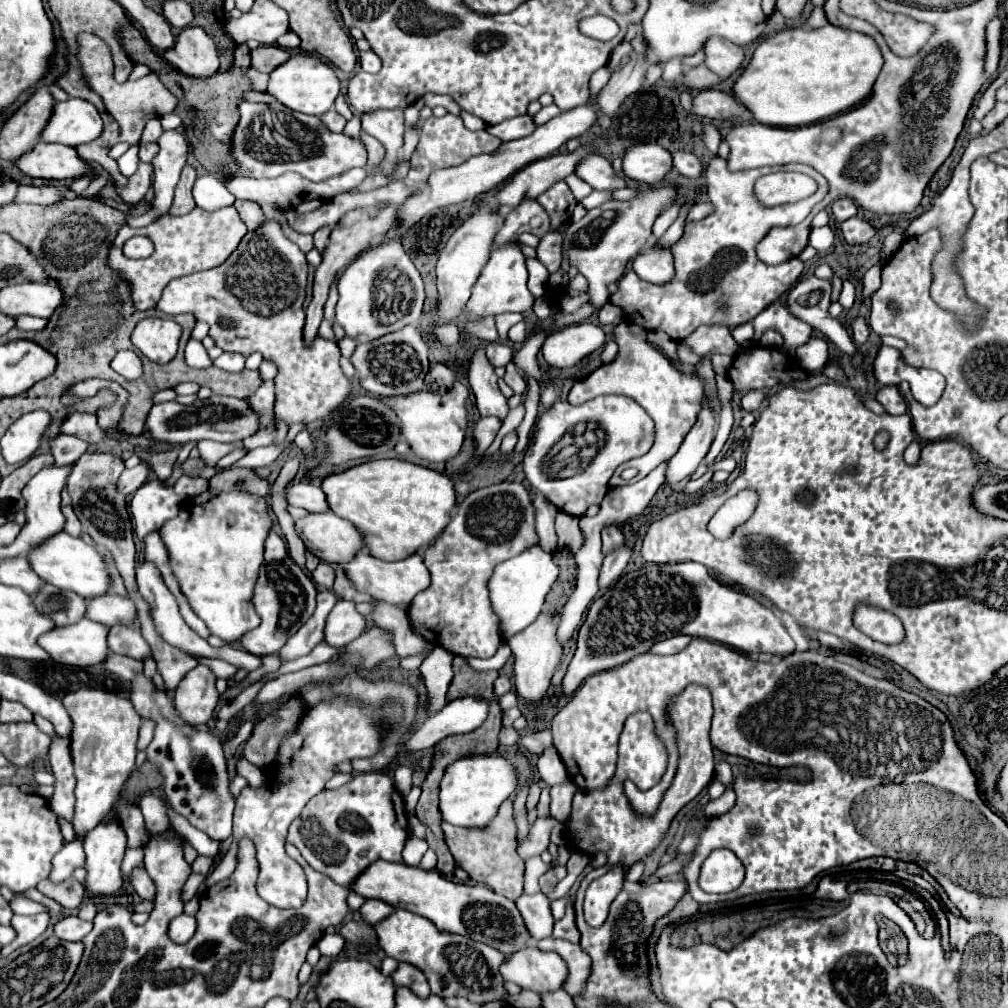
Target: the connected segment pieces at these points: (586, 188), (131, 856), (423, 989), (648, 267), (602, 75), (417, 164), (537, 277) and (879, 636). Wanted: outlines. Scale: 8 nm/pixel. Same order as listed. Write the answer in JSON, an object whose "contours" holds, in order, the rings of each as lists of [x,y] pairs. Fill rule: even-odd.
{"contours":[[[[566,177],[564,179],[566,183],[568,183],[568,187],[570,187],[570,191],[574,193],[574,197],[580,201],[580,199],[584,199],[590,191],[592,191],[592,187],[588,185],[588,183],[584,183],[580,177]]],[[[128,849],[126,855],[124,855],[124,861],[122,861],[124,877],[128,877],[134,867],[142,865],[142,859],[144,859],[144,851],[142,851],[142,849]]],[[[400,963],[398,969],[392,973],[392,981],[394,985],[404,985],[404,987],[412,987],[412,991],[416,991],[416,995],[424,997],[430,993],[428,981],[424,977],[424,973],[408,963]]],[[[654,243],[636,255],[632,269],[644,281],[668,283],[668,279],[672,279],[672,275],[674,275],[672,251]]],[[[598,69],[598,71],[592,75],[592,79],[590,79],[590,99],[594,103],[596,96],[606,87],[606,83],[608,83],[610,77],[611,73],[604,71],[604,69]]],[[[446,113],[444,117],[430,117],[420,127],[420,143],[418,143],[416,151],[412,153],[408,179],[420,185],[420,183],[424,183],[428,179],[428,175],[434,169],[460,165],[460,163],[464,163],[470,157],[480,155],[480,153],[492,153],[492,151],[496,151],[496,147],[500,143],[502,141],[492,137],[492,135],[488,135],[488,131],[470,131],[470,129],[466,129],[462,119],[456,117],[456,115]]],[[[528,259],[528,289],[534,297],[542,297],[546,293],[546,283],[548,283],[548,271],[538,259]]],[[[868,604],[854,609],[854,627],[880,643],[900,643],[904,639],[902,621],[894,613]]]]}

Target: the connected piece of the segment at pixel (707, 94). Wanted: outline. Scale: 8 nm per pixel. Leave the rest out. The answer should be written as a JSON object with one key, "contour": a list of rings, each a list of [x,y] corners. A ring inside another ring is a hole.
{"contour":[[[716,89],[698,91],[692,99],[692,115],[706,119],[730,119],[744,115],[746,109],[734,99],[732,93],[722,93]]]}

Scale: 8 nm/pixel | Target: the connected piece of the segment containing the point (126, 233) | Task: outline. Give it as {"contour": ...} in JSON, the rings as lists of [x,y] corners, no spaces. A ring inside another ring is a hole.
{"contour":[[[196,207],[182,217],[164,215],[156,223],[140,229],[122,225],[108,251],[108,267],[118,271],[120,279],[132,287],[130,295],[132,295],[134,307],[138,311],[148,311],[156,305],[156,301],[160,299],[160,293],[168,285],[168,281],[172,281],[176,277],[192,275],[198,271],[208,271],[208,269],[222,265],[230,257],[230,253],[238,247],[238,243],[246,231],[248,229],[246,229],[244,221],[240,219],[240,215],[234,207],[224,207],[218,211],[204,211],[204,209]],[[134,235],[146,235],[154,241],[154,253],[148,259],[126,259],[122,255],[124,241]]]}

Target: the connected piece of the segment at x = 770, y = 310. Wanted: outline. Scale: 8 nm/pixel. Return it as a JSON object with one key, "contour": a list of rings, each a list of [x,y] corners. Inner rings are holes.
{"contour":[[[778,299],[772,305],[768,305],[752,323],[756,327],[756,339],[752,339],[754,343],[758,343],[760,335],[766,329],[780,331],[782,337],[784,337],[784,345],[780,347],[780,353],[782,355],[788,355],[788,357],[794,357],[796,355],[796,349],[800,345],[808,343],[810,337],[812,337],[812,327],[808,323],[800,321],[798,317],[794,317],[788,311],[784,299]]]}

